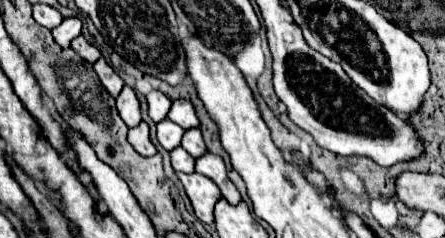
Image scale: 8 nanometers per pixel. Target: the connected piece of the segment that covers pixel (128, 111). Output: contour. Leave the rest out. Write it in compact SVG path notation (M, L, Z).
M124 86L122 92L118 94L116 98L116 108L118 108L118 114L120 118L124 120L124 124L128 128L134 128L140 124L140 104L138 104L138 98L136 98L136 92L130 88L130 86Z

